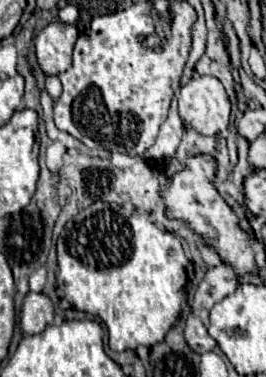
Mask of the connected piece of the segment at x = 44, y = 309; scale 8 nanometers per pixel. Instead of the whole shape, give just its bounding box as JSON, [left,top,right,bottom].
[22,292,54,336]

